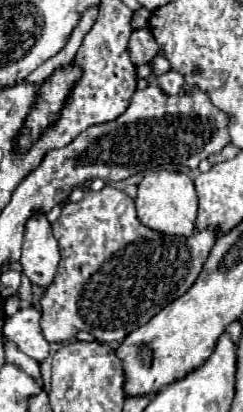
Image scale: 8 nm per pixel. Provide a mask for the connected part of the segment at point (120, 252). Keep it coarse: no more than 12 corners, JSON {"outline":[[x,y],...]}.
{"outline":[[107,184],[53,222],[41,332],[121,342],[193,286],[219,228],[139,222]]}

